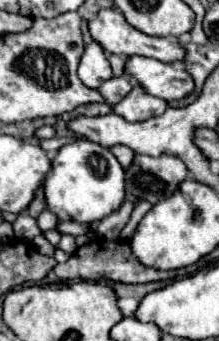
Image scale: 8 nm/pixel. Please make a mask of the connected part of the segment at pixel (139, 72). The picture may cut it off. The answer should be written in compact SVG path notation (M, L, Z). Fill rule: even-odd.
M129 56L125 60L125 74L135 78L151 96L167 102L179 100L193 90L191 74L183 66L159 62L155 58Z

